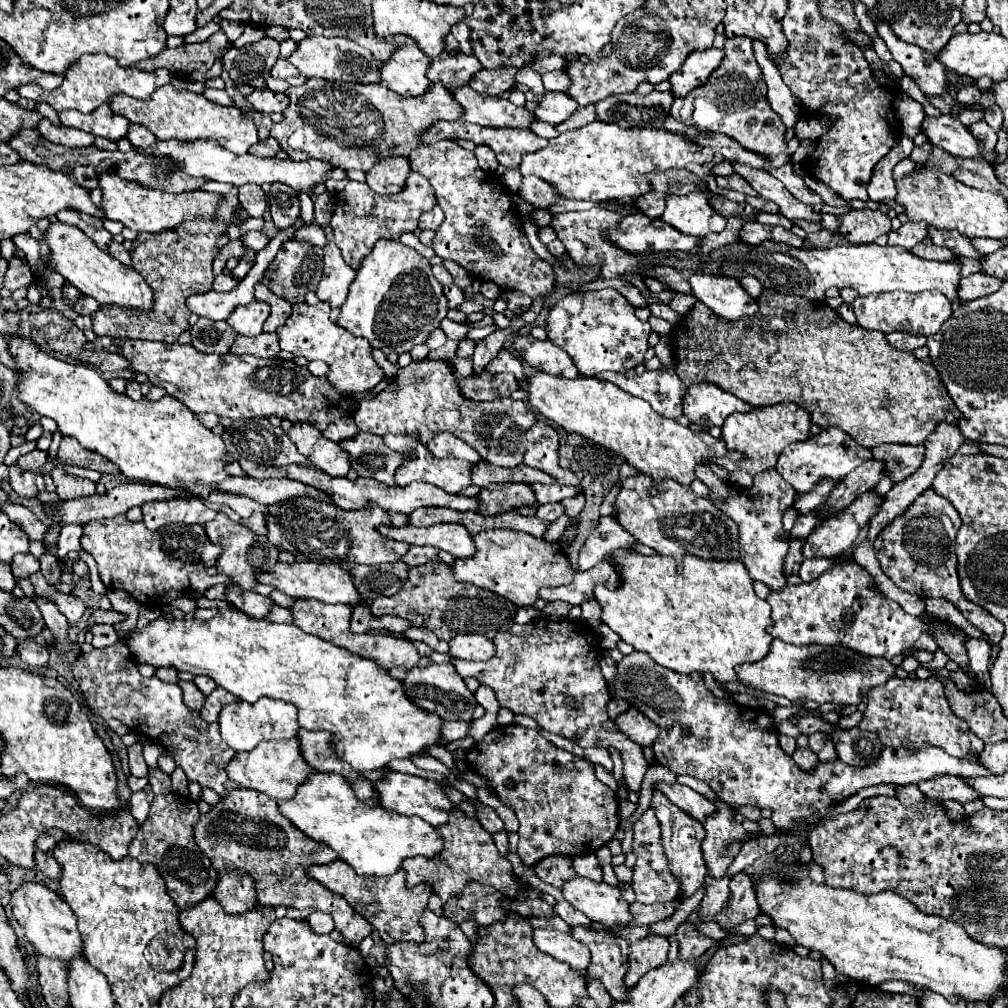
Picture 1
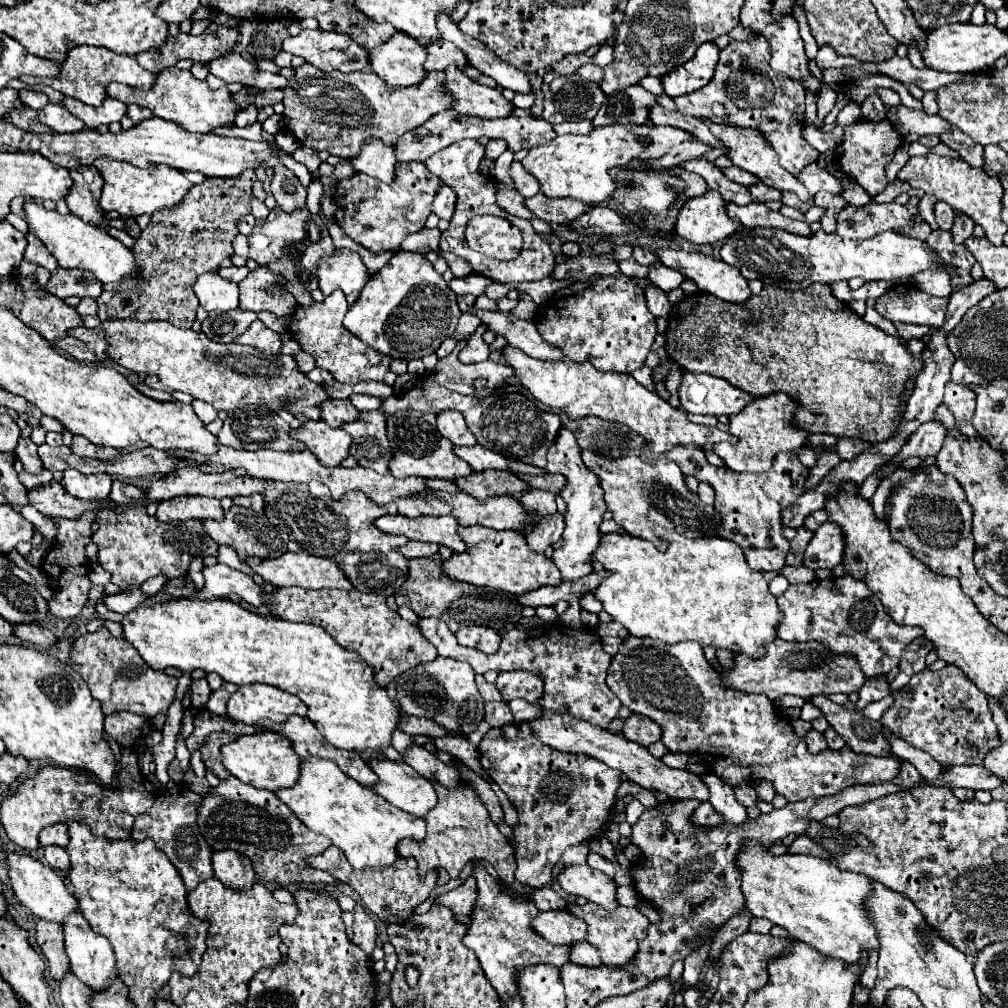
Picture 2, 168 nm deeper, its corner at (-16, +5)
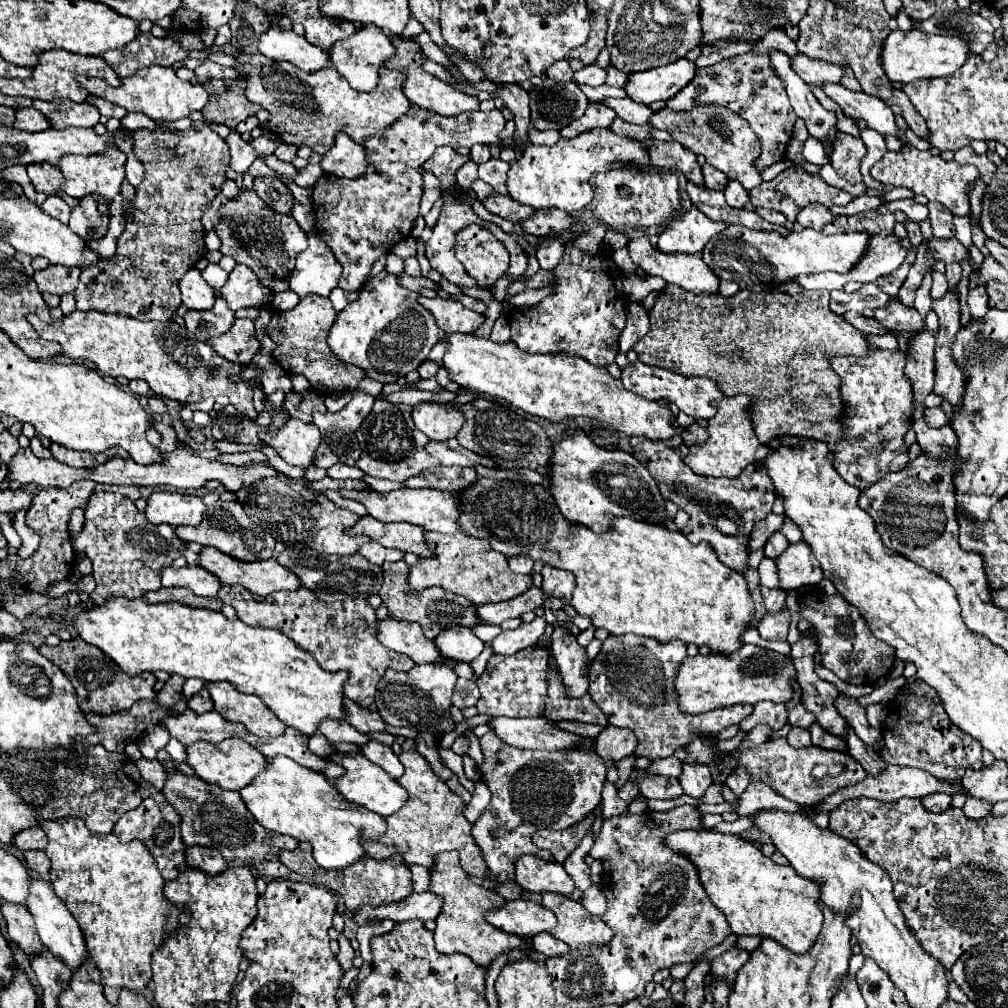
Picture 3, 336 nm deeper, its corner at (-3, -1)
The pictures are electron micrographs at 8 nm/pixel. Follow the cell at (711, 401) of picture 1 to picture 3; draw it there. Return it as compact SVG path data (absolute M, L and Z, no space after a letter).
M635 361L629 367L625 367L621 381L635 395L641 395L641 397L645 397L649 401L661 401L663 399L667 403L673 403L673 405L679 407L679 411L687 413L693 419L711 419L717 413L717 409L713 407L713 401L723 399L723 393L715 385L715 381L697 379L697 377L693 377L693 379L691 377L683 377L683 375L673 373L669 369L645 365L643 361Z

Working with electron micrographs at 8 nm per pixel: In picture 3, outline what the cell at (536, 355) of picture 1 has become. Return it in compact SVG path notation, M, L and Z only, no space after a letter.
M419 297L419 303L425 309L431 309L431 313L435 313L437 325L443 329L445 335L449 335L449 333L473 333L485 323L485 315L463 307L455 299Z

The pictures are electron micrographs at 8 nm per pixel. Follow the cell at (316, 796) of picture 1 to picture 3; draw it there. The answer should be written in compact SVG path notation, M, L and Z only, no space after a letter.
M289 757L269 759L267 769L247 789L241 789L239 795L263 827L311 843L317 865L327 871L345 869L361 861L367 855L363 843L375 841L387 831L385 817L345 801L321 771L303 767Z

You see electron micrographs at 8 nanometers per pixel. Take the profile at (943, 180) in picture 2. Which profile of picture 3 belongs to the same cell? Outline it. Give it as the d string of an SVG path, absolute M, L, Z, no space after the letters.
M905 145L899 153L887 151L879 163L873 165L871 177L883 185L907 187L917 195L925 195L929 201L937 201L947 207L953 215L965 217L971 213L969 193L967 189L977 181L979 171L973 165L959 165L955 161L943 161L941 157L931 155L929 151L919 151L915 147Z

